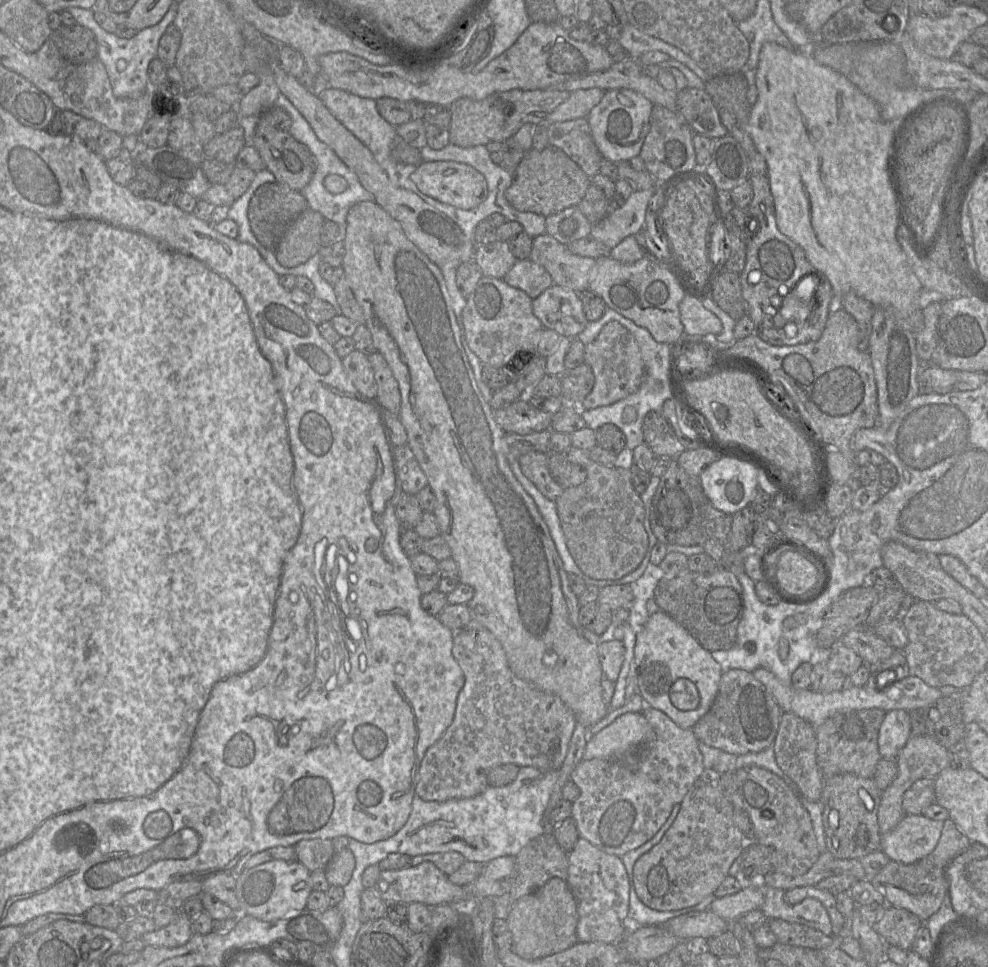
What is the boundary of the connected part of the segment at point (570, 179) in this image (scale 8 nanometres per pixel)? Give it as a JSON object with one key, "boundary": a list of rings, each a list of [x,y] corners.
{"boundary":[[[548,145],[541,151],[529,150],[512,173],[512,183],[505,191],[508,203],[518,211],[532,212],[545,217],[568,207],[577,206],[583,199],[591,178],[560,148]]]}

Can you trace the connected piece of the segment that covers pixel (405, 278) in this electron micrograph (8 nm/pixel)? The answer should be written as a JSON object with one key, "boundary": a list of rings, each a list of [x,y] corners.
{"boundary":[[[375,200],[359,202],[349,209],[342,241],[345,253],[341,268],[355,299],[362,308],[365,325],[372,335],[373,344],[377,352],[388,363],[394,378],[398,382],[401,396],[399,419],[407,433],[406,444],[426,475],[428,486],[435,495],[436,506],[433,513],[440,528],[439,535],[450,546],[451,558],[459,566],[459,582],[468,584],[474,589],[474,596],[466,604],[470,610],[472,625],[488,629],[500,641],[506,653],[509,667],[518,678],[539,690],[558,696],[574,713],[576,721],[589,729],[603,719],[610,710],[609,705],[605,704],[602,698],[601,681],[604,678],[604,674],[598,656],[598,644],[601,638],[579,623],[581,607],[578,602],[578,596],[572,592],[569,586],[569,574],[564,569],[549,528],[540,515],[533,498],[518,482],[510,468],[506,433],[496,423],[494,410],[484,400],[478,388],[472,366],[461,342],[460,329],[441,269],[406,237],[400,223],[383,210]]]}

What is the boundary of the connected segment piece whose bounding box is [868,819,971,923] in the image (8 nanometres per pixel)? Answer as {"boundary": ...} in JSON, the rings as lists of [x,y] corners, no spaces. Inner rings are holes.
{"boundary":[[[946,819],[940,839],[931,853],[912,864],[890,861],[877,875],[868,880],[885,897],[887,906],[906,909],[925,923],[940,909],[945,898],[947,892],[946,868],[948,864],[957,855],[965,851],[970,843],[971,841],[956,824],[951,819]]]}

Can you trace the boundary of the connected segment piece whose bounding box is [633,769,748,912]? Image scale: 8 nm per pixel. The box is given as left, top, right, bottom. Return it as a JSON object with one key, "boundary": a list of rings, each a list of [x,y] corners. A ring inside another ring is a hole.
{"boundary":[[[704,769],[680,805],[675,821],[661,841],[641,855],[633,868],[639,899],[657,911],[695,906],[714,894],[748,843],[734,822],[733,806],[716,770]]]}

